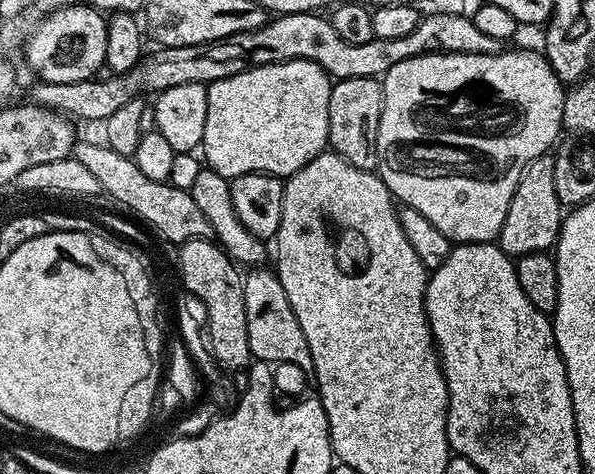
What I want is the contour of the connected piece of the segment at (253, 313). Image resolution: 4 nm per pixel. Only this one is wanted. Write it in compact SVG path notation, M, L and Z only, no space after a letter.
M260 265L244 275L244 300L246 301L246 321L248 322L248 340L253 356L260 361L296 362L308 373L315 372L306 337L294 317L294 309L282 289L282 281L275 270Z

